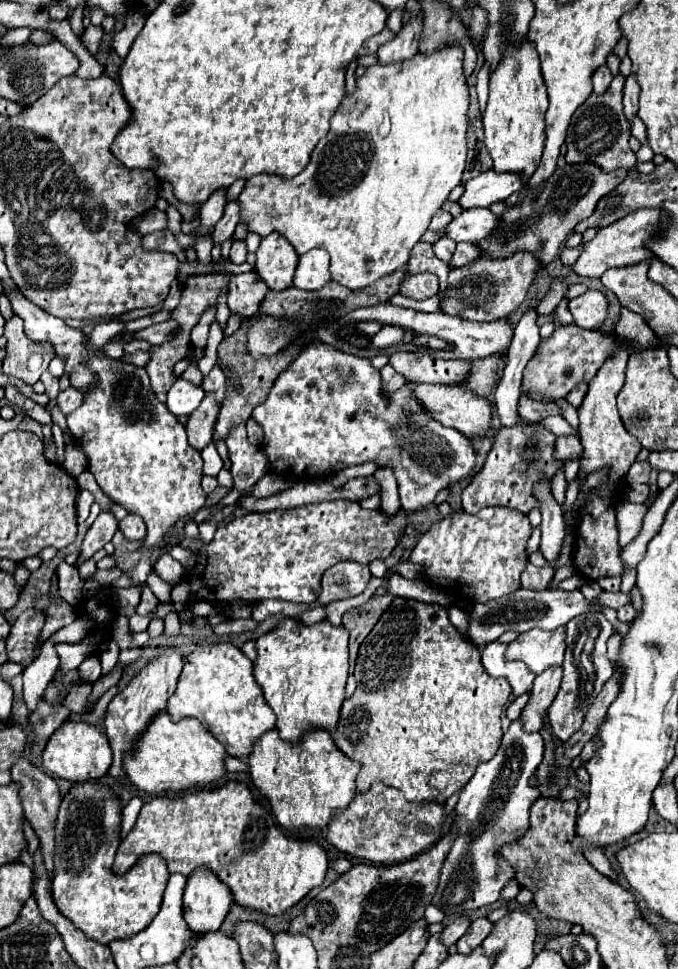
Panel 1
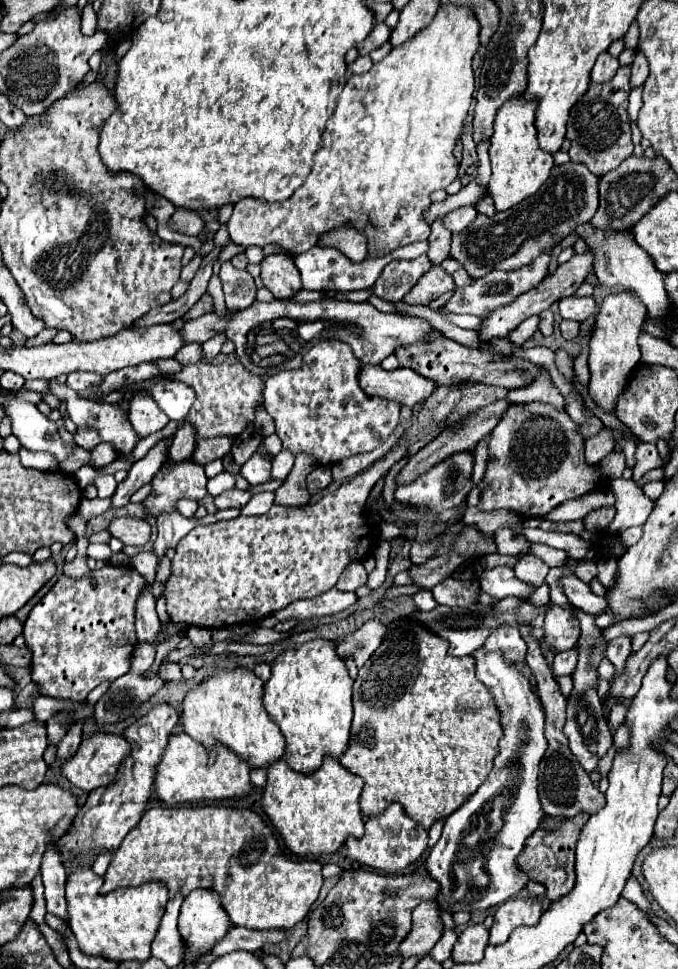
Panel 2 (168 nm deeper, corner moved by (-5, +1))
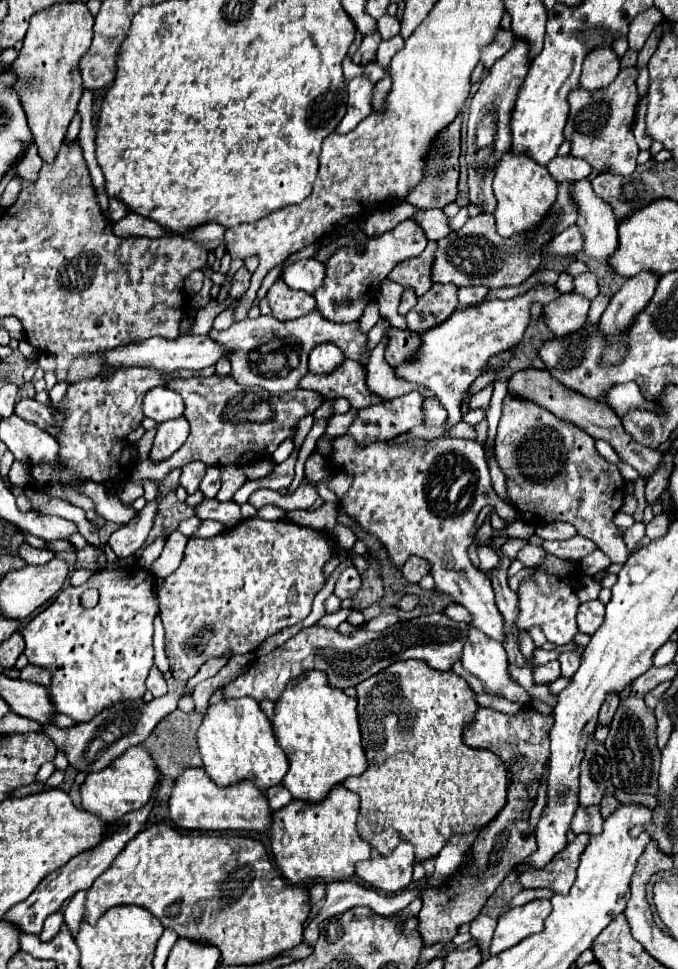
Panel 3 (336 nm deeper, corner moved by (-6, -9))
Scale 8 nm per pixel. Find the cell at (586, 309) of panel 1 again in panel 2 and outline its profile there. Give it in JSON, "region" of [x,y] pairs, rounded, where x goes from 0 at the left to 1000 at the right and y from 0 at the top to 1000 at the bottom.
{"region":[[[832,307],[829,311],[823,311],[823,315],[832,329],[847,329],[853,333],[864,331],[879,321],[876,307]]]}

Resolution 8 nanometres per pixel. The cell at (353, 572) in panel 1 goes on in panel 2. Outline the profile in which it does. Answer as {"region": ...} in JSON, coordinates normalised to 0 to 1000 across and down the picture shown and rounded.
{"region":[[[522,579],[504,589],[496,606],[499,606],[499,610],[525,610],[528,606],[540,604],[540,598],[543,598],[543,591],[540,591],[537,583],[531,579]]]}

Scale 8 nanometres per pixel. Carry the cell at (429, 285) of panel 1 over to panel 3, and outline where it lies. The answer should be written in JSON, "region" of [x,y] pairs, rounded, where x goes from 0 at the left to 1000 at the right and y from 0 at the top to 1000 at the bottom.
{"region":[[[642,292],[600,323],[603,340],[612,344],[627,344],[636,337],[659,331],[677,315],[674,294],[647,294]]]}

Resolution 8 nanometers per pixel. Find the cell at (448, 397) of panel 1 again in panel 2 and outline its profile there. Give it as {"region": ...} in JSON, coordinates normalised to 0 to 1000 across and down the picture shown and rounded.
{"region":[[[534,377],[531,395],[543,408],[599,418],[608,424],[614,424],[619,418],[628,418],[643,406],[640,393],[617,389],[617,385],[599,379],[566,383],[560,377]]]}

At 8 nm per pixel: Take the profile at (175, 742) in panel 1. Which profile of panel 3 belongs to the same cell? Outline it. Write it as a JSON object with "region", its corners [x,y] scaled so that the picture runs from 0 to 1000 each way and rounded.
{"region":[[[276,794],[264,808],[255,810],[249,825],[252,845],[264,856],[276,858],[379,858],[391,860],[400,856],[400,835],[388,816],[373,808],[347,808],[341,812],[323,812],[311,808],[299,794]]]}

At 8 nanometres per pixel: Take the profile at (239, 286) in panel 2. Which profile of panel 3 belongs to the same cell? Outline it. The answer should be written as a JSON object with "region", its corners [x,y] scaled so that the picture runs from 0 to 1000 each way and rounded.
{"region":[[[350,311],[338,317],[338,319],[332,319],[320,329],[317,329],[317,333],[314,333],[314,340],[320,340],[320,342],[329,342],[329,340],[335,340],[341,333],[344,333],[344,319],[347,319],[347,315],[350,315]]]}

